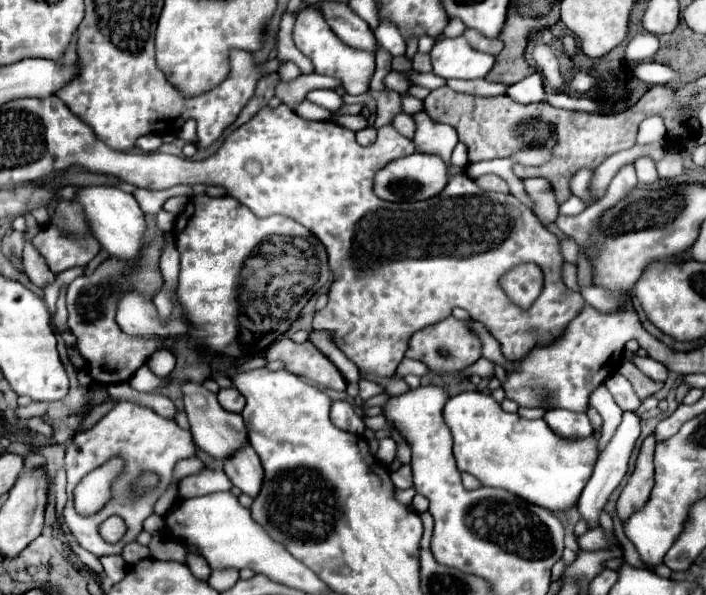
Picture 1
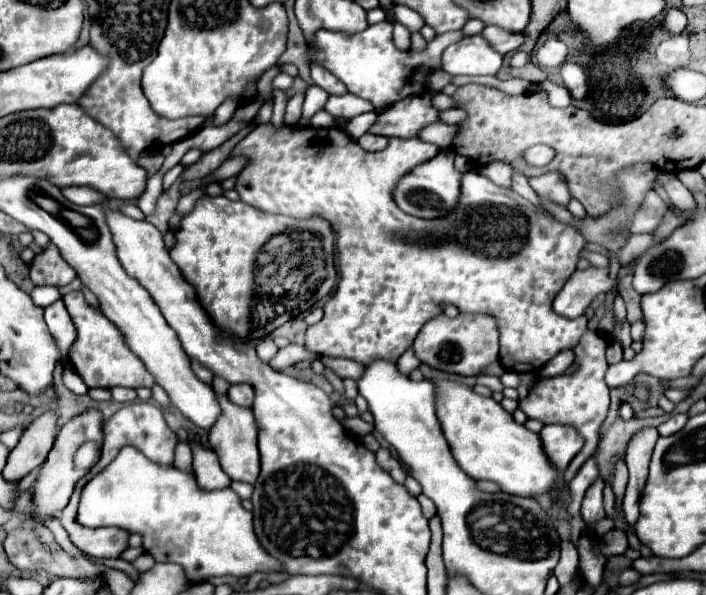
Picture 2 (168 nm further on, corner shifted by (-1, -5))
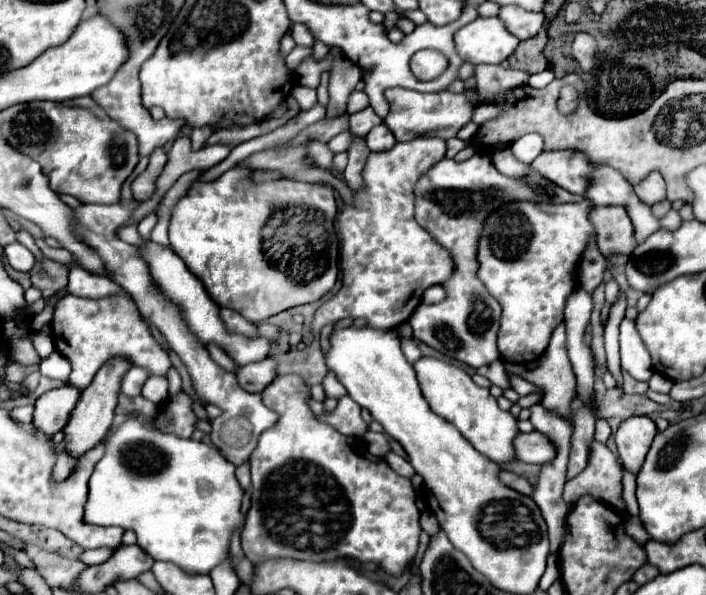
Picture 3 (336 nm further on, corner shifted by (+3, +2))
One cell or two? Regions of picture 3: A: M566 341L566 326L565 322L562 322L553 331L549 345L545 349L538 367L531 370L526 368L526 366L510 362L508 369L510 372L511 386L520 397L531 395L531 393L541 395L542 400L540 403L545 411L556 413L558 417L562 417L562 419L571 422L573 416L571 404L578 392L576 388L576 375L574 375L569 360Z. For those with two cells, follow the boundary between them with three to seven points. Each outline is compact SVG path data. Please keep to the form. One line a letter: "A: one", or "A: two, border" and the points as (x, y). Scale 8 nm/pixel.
A: two, border (510, 374), (514, 373), (536, 384), (543, 392), (542, 398)

